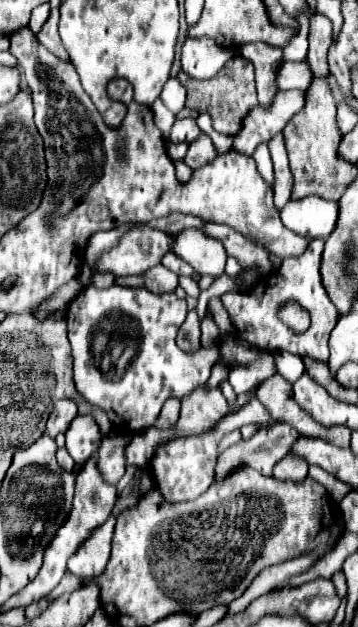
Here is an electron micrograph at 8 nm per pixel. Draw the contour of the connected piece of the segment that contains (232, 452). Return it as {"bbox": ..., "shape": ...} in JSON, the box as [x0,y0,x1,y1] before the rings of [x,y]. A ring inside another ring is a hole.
{"bbox":[216,423,300,481],"shape":[[[272,423],[260,429],[252,439],[242,441],[220,453],[216,481],[232,473],[238,465],[252,465],[260,473],[272,475],[272,467],[290,453],[300,433],[288,423]]]}

